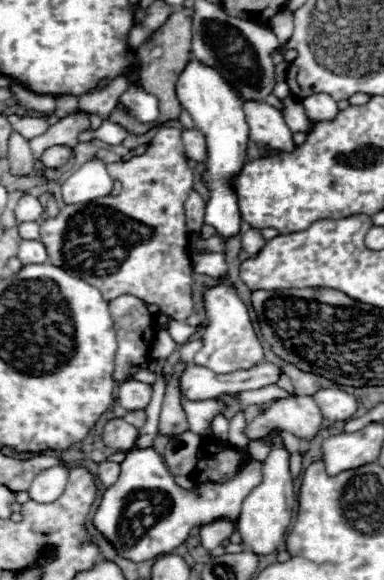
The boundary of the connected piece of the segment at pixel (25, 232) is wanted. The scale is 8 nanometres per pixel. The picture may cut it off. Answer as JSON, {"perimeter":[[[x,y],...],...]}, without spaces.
{"perimeter":[[[24,222],[24,224],[20,224],[20,238],[24,238],[24,240],[38,240],[40,238],[38,222]]]}

